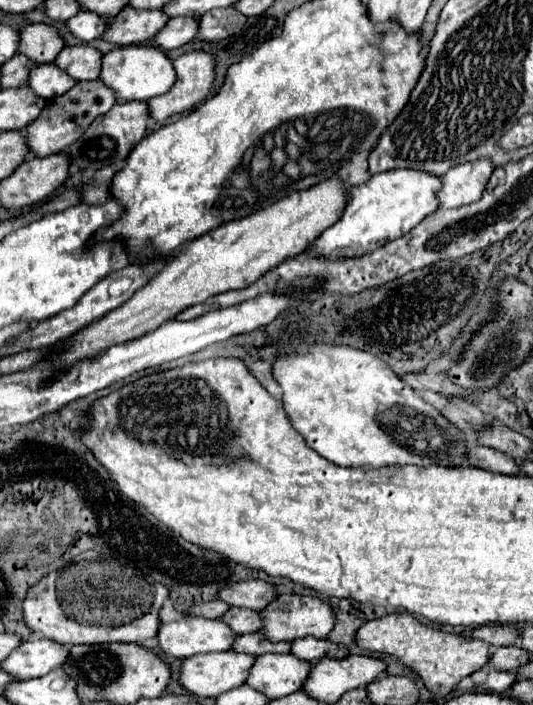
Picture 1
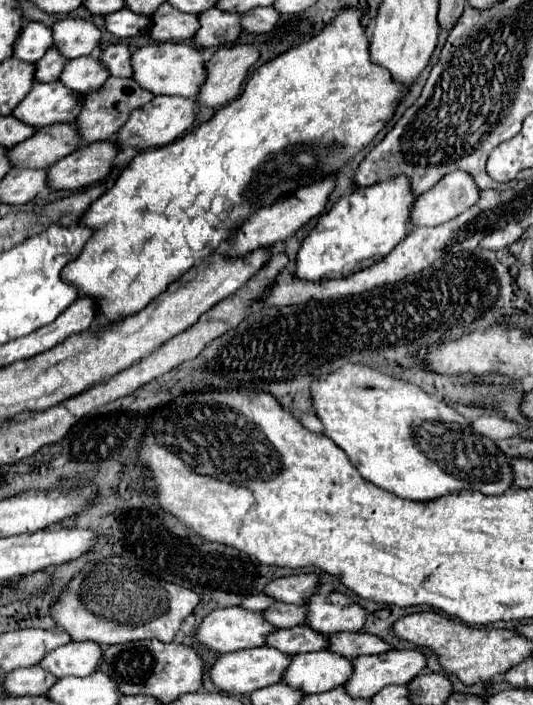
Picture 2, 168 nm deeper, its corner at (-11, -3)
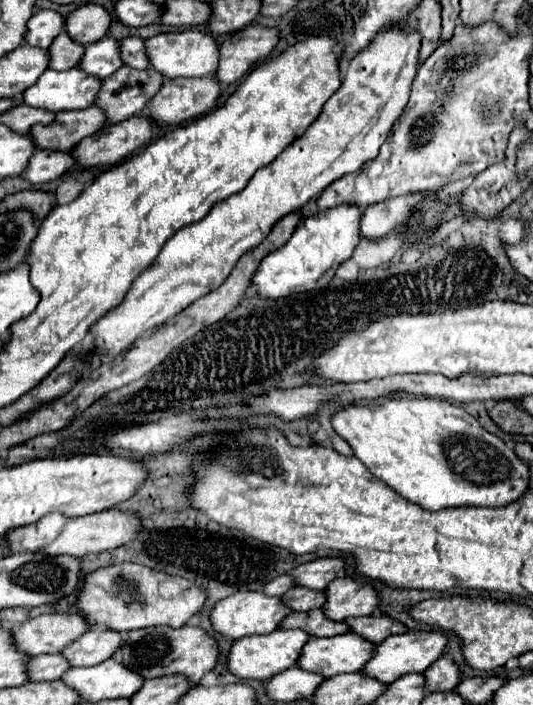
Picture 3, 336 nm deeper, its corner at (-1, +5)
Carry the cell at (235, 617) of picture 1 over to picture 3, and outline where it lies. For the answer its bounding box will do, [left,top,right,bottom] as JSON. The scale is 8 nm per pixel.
[281,587,325,611]

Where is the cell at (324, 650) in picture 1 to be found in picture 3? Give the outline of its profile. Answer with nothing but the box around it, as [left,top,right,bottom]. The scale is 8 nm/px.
[347,615,407,643]

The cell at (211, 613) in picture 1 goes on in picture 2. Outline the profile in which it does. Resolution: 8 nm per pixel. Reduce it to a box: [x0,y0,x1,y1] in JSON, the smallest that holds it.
[241,595,275,611]

